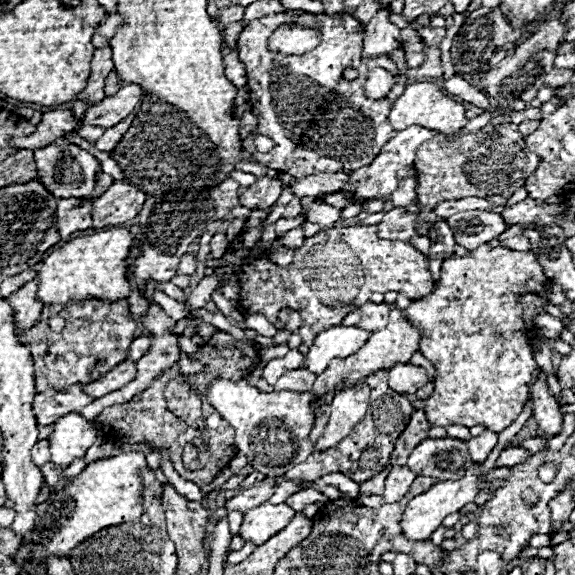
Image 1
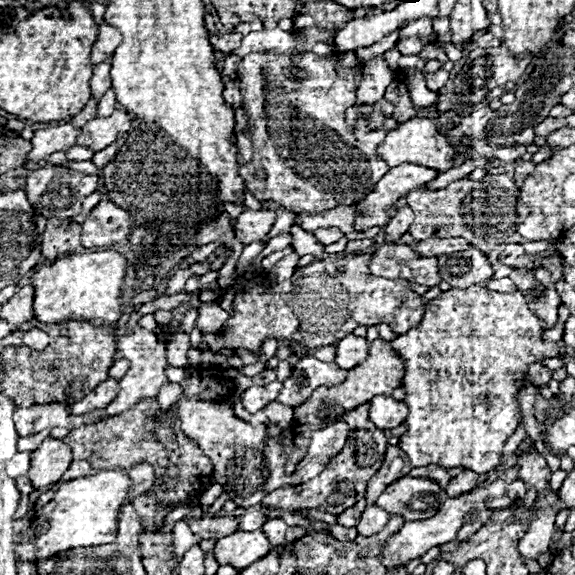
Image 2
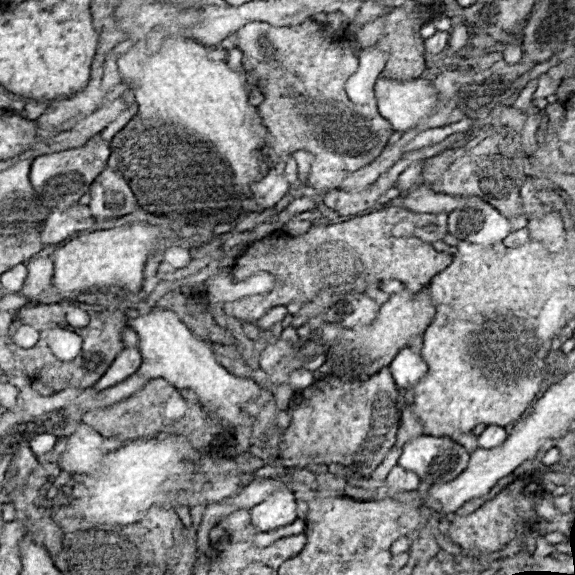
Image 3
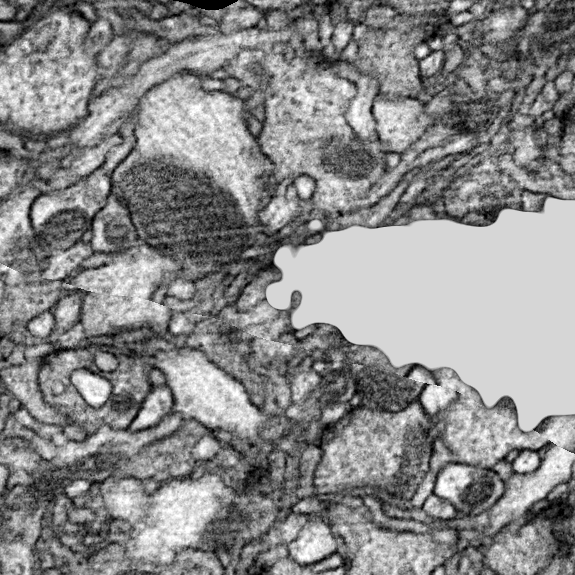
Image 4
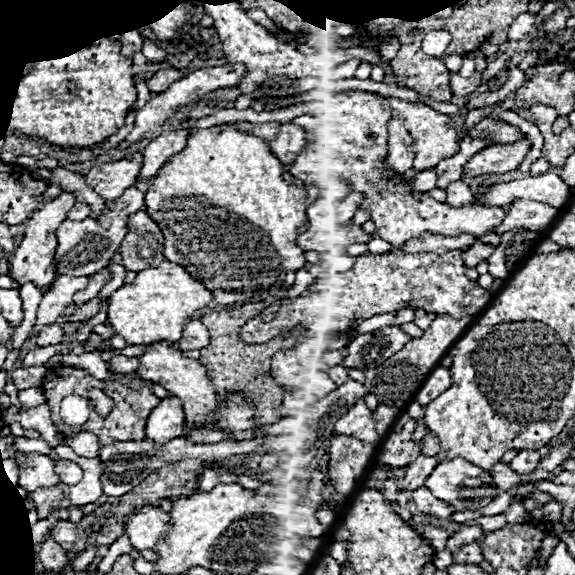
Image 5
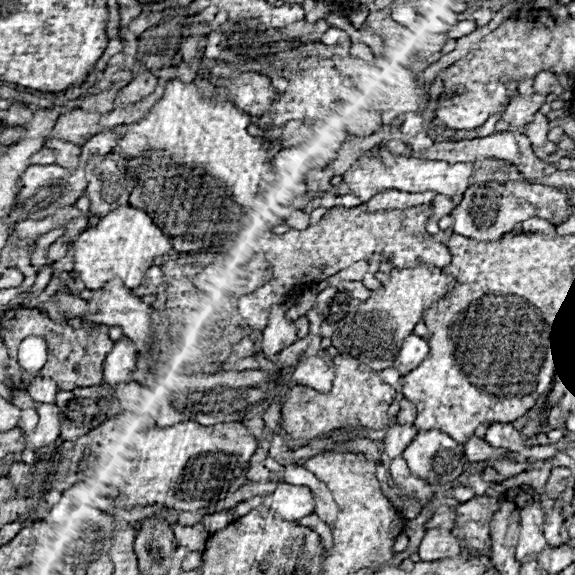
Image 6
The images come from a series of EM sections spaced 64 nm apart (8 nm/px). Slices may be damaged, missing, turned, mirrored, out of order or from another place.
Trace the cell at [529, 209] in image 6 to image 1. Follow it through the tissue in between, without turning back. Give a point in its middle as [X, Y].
[471, 228]

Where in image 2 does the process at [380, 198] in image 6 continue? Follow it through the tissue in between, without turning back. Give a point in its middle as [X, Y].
[431, 247]

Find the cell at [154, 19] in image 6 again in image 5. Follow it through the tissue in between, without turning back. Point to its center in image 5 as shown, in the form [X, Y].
[163, 80]

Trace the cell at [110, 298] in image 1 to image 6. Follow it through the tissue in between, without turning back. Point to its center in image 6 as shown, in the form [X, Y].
[125, 244]

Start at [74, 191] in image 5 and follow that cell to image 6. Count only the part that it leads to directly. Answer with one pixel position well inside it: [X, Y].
[68, 154]

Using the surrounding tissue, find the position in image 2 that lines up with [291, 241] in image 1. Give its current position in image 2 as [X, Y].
[278, 273]

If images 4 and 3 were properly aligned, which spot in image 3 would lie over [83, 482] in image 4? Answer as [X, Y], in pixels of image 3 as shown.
[49, 436]

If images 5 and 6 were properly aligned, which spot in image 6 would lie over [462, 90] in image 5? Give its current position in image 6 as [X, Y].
[432, 47]

